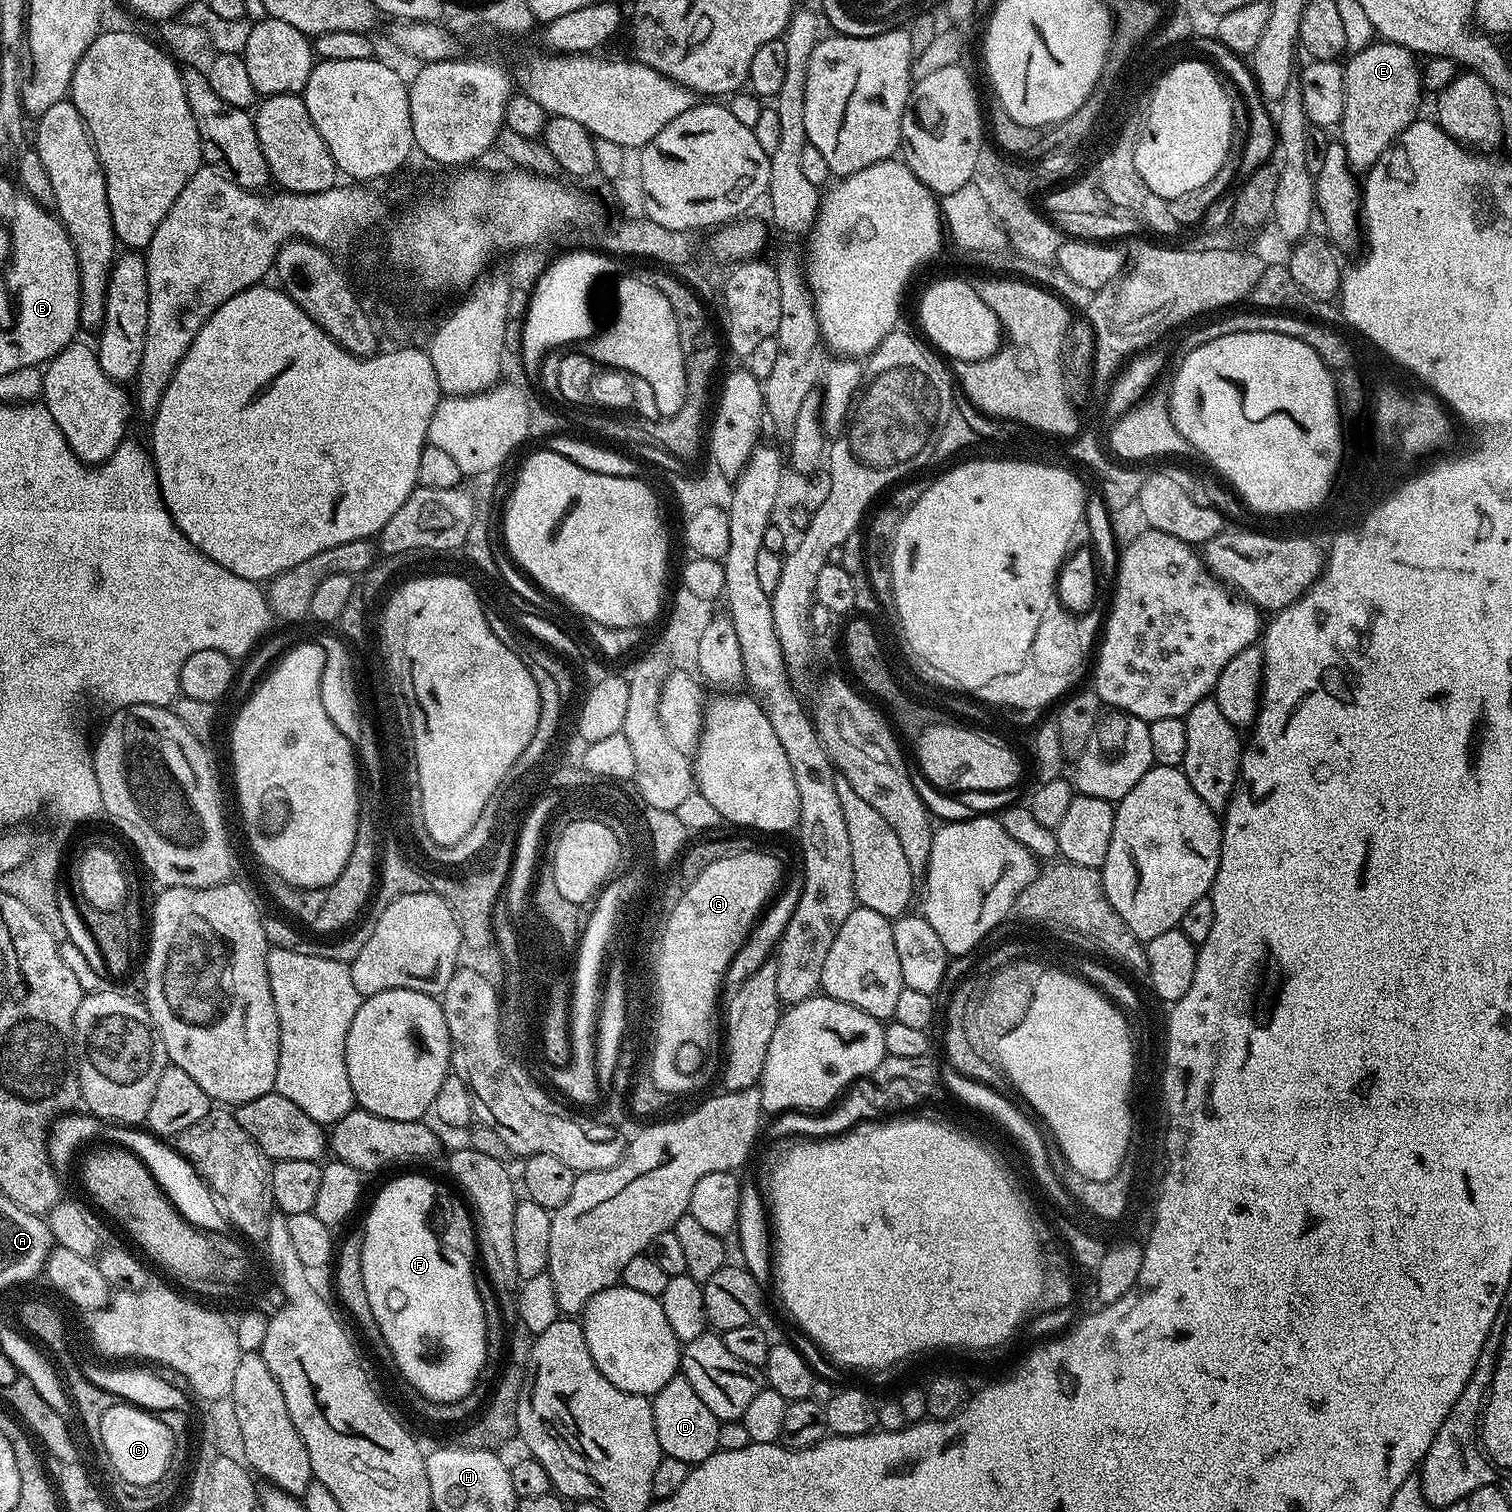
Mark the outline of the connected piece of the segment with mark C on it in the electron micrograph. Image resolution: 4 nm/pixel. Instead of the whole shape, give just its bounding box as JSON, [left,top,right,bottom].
[101,1402,174,1488]

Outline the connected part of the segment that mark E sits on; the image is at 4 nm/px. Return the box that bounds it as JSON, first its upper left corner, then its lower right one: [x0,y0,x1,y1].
[1338,42,1422,173]

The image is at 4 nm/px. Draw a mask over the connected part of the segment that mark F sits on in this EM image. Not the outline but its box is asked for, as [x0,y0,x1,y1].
[362,1176,489,1404]

